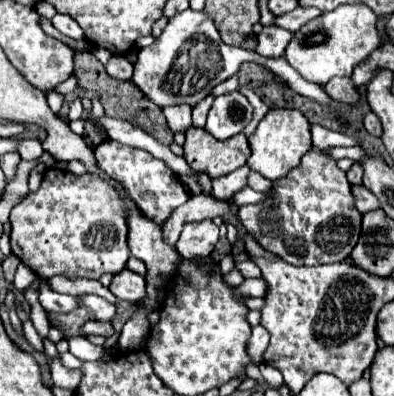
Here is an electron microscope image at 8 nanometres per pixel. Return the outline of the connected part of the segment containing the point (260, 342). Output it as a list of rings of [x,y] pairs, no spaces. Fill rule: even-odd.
[[[254,326],[252,328],[252,338],[248,340],[248,352],[252,354],[252,362],[260,364],[262,362],[262,354],[268,346],[268,332],[262,326]]]

